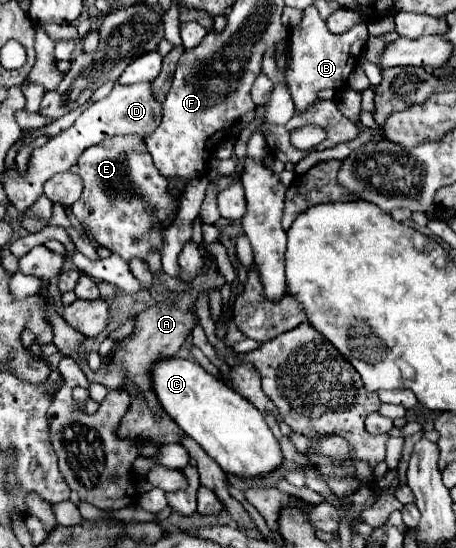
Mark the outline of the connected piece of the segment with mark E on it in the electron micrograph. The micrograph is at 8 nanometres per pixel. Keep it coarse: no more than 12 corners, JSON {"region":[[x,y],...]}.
{"region":[[140,135],[80,155],[72,213],[126,263],[162,251],[180,199]]}

